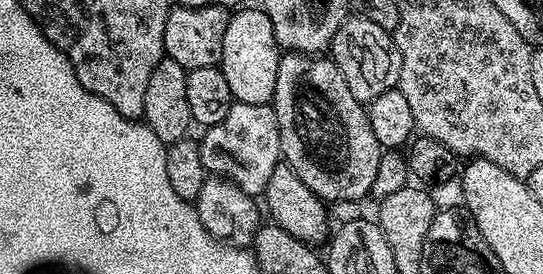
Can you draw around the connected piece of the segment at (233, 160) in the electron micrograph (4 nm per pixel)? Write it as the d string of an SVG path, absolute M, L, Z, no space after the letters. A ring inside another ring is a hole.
M233 102L226 118L211 125L198 143L205 173L216 178L225 178L253 198L263 197L270 182L270 174L282 162L278 118L271 104Z

